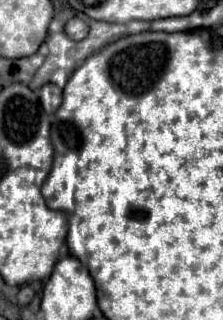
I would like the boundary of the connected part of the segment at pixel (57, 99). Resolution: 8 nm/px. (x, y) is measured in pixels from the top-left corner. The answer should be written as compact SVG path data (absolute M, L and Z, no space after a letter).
M45 84L41 90L39 90L39 100L41 100L41 106L45 108L45 112L53 114L59 104L61 104L61 88L55 86L55 84Z

